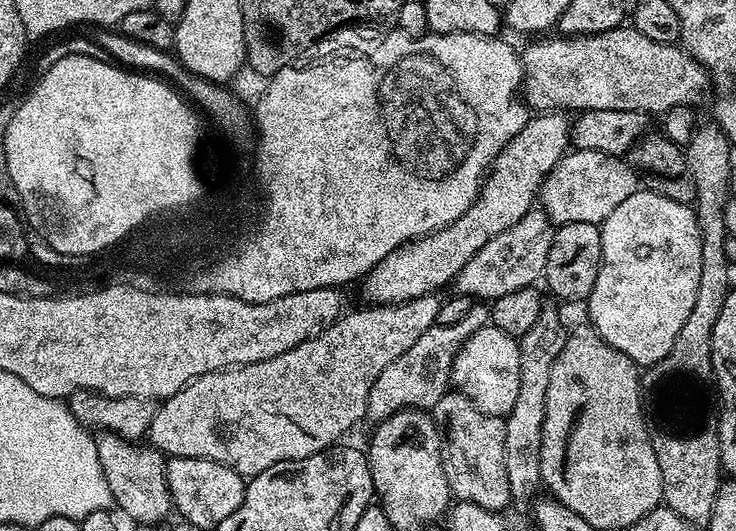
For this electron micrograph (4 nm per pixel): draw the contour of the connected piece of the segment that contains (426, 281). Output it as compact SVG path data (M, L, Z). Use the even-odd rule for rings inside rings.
M557 110L540 112L529 118L526 126L498 154L496 163L485 175L484 183L480 186L480 193L476 195L476 200L460 218L450 222L450 226L446 226L442 230L432 232L428 236L419 236L416 240L402 245L398 250L386 254L386 258L382 258L368 272L368 275L363 277L364 296L368 299L365 301L372 306L401 304L419 296L435 293L440 290L436 288L444 288L447 284L449 287L460 275L462 266L466 266L466 262L470 262L470 258L474 258L474 254L478 254L478 250L482 250L482 246L486 246L486 242L490 242L490 238L494 238L494 234L502 234L502 230L510 230L510 226L514 226L526 213L533 211L544 179L550 174L550 170L554 170L556 163L570 148L570 120L569 117L564 116L567 115L563 111Z

